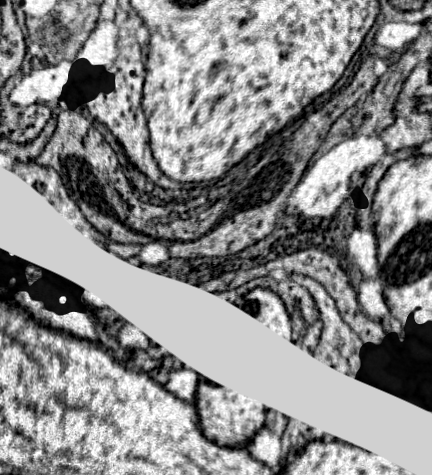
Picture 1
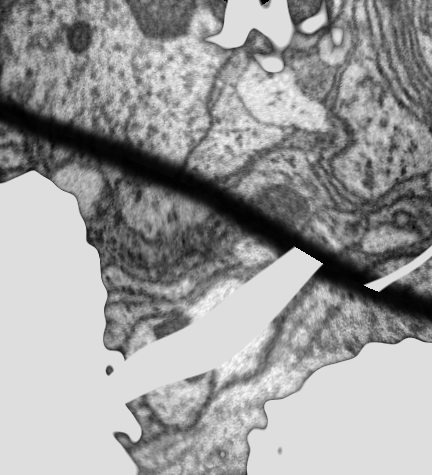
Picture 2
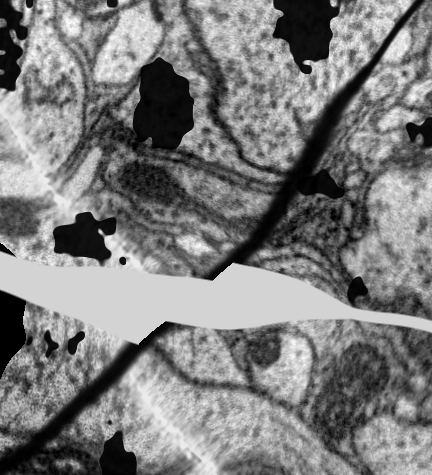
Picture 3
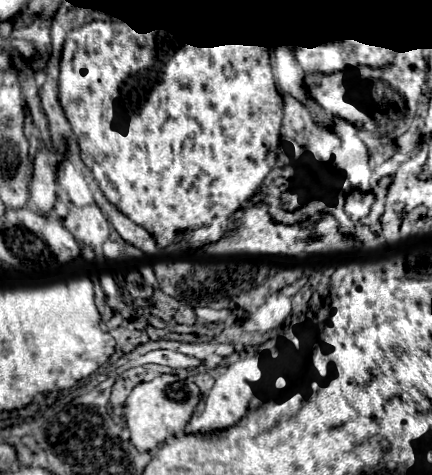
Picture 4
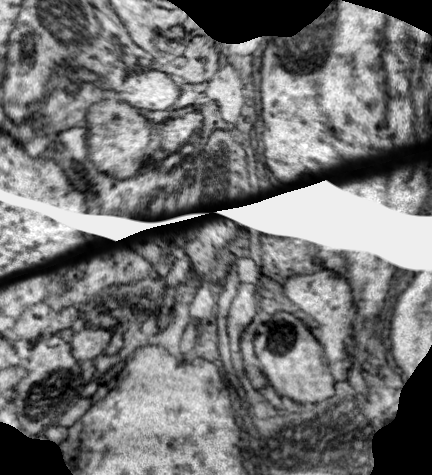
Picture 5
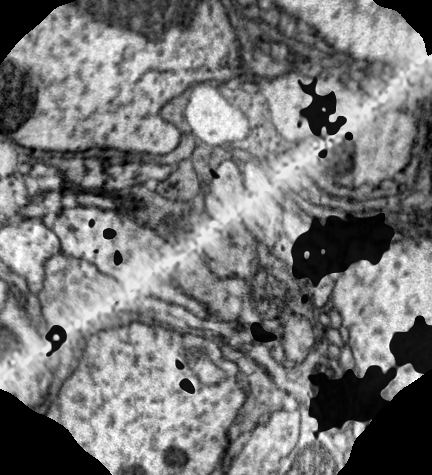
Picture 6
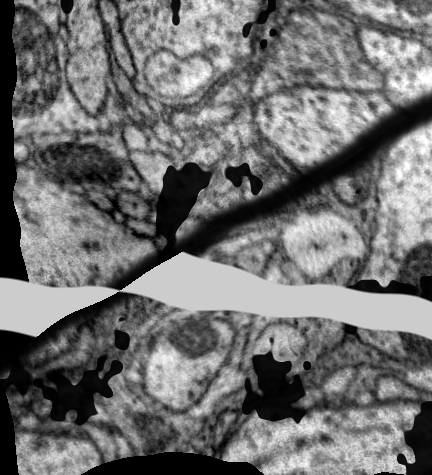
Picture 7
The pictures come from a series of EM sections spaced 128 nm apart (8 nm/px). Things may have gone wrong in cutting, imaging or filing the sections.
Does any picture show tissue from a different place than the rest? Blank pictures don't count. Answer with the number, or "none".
none

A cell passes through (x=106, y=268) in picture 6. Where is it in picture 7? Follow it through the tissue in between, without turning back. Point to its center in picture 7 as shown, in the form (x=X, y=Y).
(x=316, y=132)

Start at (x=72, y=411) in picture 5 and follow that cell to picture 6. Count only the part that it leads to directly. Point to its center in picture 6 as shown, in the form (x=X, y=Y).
(x=346, y=357)

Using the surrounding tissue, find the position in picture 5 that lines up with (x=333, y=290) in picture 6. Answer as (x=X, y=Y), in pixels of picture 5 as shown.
(x=161, y=350)

